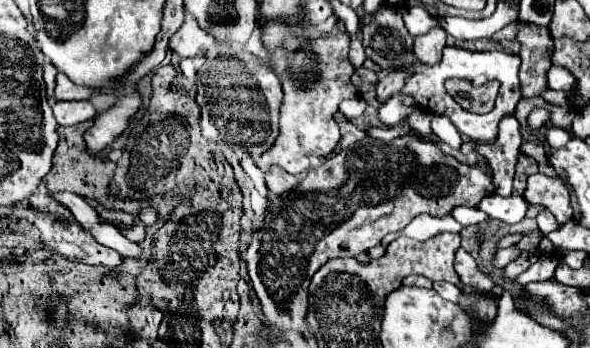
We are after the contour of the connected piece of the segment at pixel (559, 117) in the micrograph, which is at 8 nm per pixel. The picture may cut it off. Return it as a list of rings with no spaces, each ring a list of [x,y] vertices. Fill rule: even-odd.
[[[556,107],[556,109],[552,109],[552,121],[540,131],[540,135],[544,135],[548,127],[558,125],[558,127],[566,127],[566,130],[572,135],[572,138],[574,138],[572,119],[574,119],[574,111],[570,111],[570,107]]]

